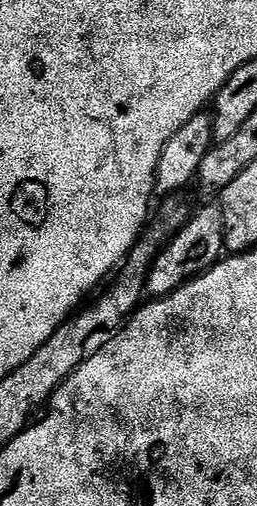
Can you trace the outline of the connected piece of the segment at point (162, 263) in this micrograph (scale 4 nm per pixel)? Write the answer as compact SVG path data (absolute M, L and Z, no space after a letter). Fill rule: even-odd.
M217 204L201 205L205 206L199 207L198 210L194 209L190 213L188 222L172 235L153 262L148 276L145 277L145 294L150 299L166 298L171 292L190 282L192 278L207 272L216 262L222 261L226 253L223 212Z

